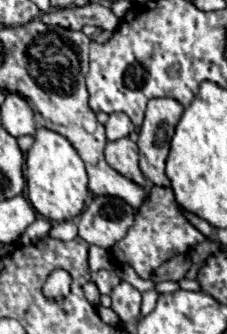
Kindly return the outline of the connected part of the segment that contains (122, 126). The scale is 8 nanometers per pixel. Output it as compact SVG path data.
M122 112L110 114L110 118L106 122L106 138L108 140L126 138L132 130L134 130L134 124L130 122L130 118L126 114L122 114Z

